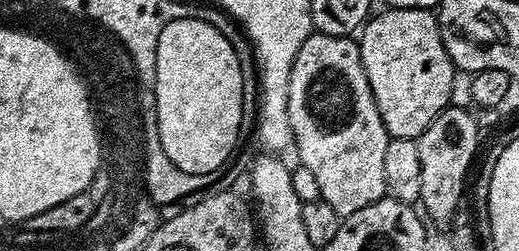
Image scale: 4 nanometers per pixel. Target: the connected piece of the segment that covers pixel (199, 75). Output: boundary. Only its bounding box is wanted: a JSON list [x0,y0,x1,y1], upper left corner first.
[153,19,245,174]

